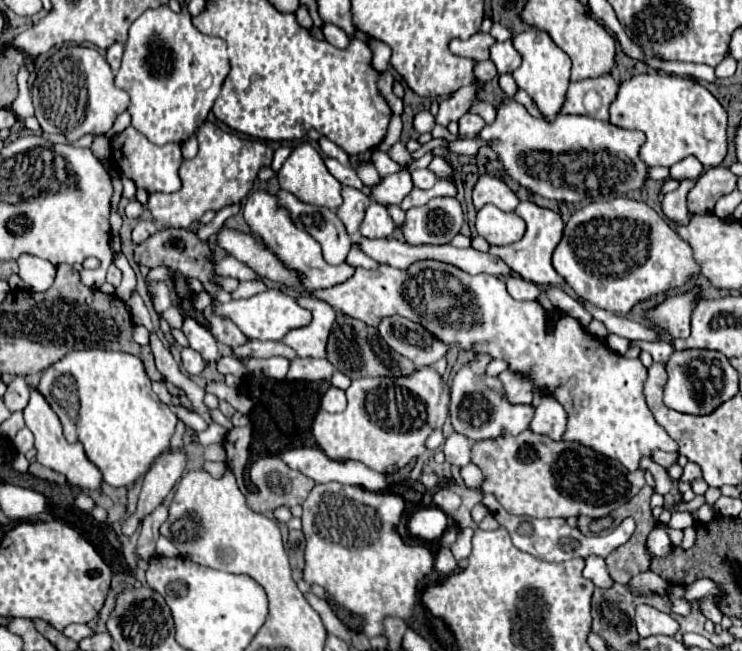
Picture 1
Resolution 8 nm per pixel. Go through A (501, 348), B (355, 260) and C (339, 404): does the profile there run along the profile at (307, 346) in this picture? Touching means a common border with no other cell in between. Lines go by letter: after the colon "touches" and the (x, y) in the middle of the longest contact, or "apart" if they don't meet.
A: touches (326, 302)
B: apart
C: apart

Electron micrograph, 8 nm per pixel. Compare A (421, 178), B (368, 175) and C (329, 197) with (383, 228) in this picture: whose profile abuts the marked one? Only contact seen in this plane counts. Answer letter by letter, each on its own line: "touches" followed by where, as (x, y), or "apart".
A: apart
B: apart
C: apart

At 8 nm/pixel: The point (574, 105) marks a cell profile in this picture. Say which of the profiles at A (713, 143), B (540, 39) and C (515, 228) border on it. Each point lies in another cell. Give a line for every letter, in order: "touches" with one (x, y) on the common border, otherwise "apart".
A: touches (612, 101)
B: touches (565, 98)
C: apart

